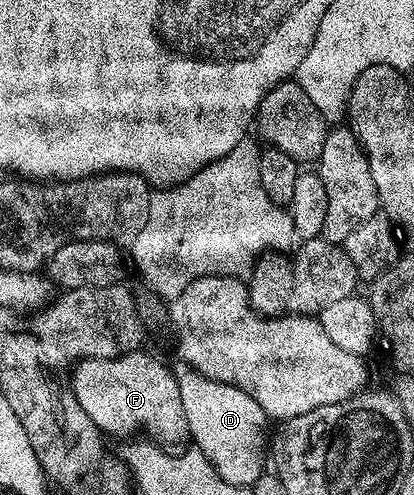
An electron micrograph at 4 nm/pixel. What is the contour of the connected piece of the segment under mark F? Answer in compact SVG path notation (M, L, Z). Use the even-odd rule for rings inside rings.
M124 352L119 358L85 358L77 362L70 374L72 394L105 435L136 434L141 430L161 447L179 447L179 442L187 443L190 438L179 380L166 363L155 358L155 353L144 353Z

